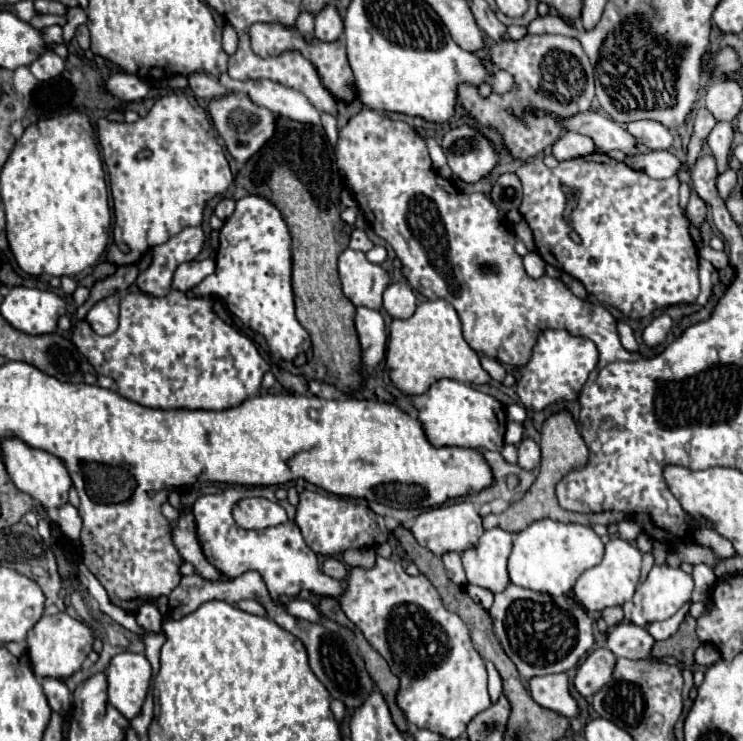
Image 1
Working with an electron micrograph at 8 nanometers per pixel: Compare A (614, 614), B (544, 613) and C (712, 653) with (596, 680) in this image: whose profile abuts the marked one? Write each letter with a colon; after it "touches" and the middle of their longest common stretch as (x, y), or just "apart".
A: apart
B: touches (585, 654)
C: apart

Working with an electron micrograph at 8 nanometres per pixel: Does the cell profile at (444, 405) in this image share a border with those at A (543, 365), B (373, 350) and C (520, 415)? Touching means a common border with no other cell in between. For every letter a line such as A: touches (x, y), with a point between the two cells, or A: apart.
A: apart
B: apart
C: touches (506, 413)

